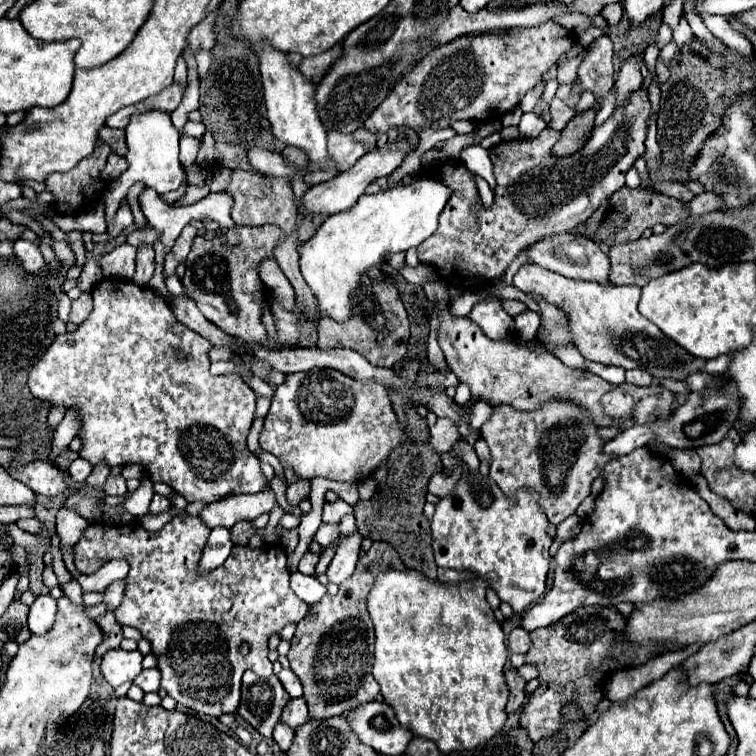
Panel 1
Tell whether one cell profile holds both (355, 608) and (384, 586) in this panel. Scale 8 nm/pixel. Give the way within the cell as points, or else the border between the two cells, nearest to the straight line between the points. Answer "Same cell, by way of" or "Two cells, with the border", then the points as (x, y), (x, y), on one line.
Two cells, with the border (379, 684), (375, 681), (372, 674), (375, 636), (374, 625), (366, 602), (378, 572), (385, 569), (405, 570), (406, 568)

